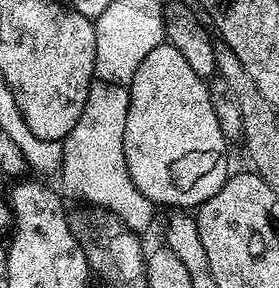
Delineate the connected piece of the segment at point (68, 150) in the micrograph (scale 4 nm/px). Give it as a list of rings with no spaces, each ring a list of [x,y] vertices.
[[[96,80],[90,82],[87,92],[87,104],[83,104],[83,112],[71,128],[71,132],[63,139],[63,160],[59,171],[59,179],[65,185],[64,193],[70,194],[81,204],[90,206],[102,206],[109,210],[129,231],[141,236],[144,230],[153,226],[153,213],[155,207],[152,202],[147,201],[135,188],[131,180],[131,172],[127,172],[127,160],[123,156],[123,132],[127,128],[127,112],[129,111],[129,87],[119,84],[107,84]]]

